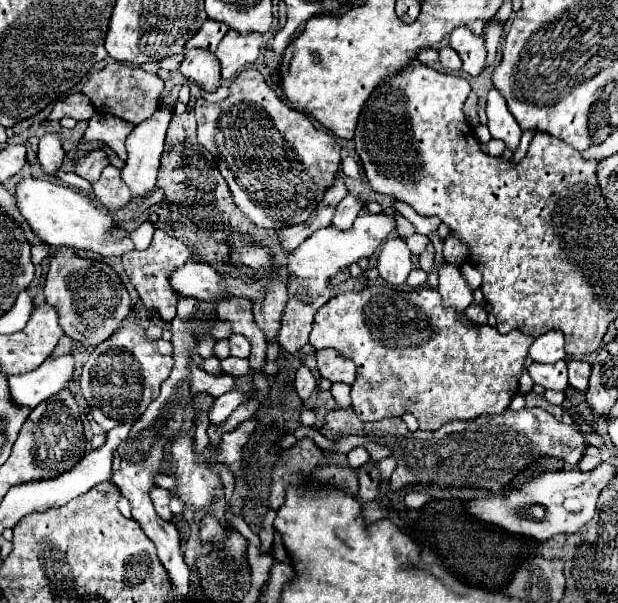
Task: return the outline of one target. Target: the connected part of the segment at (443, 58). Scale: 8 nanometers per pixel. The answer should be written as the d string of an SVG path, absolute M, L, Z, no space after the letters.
M442 46L442 48L438 50L438 54L440 54L440 64L442 64L444 68L448 68L448 70L460 70L460 68L462 68L462 60L460 60L460 56L454 52L454 48Z

